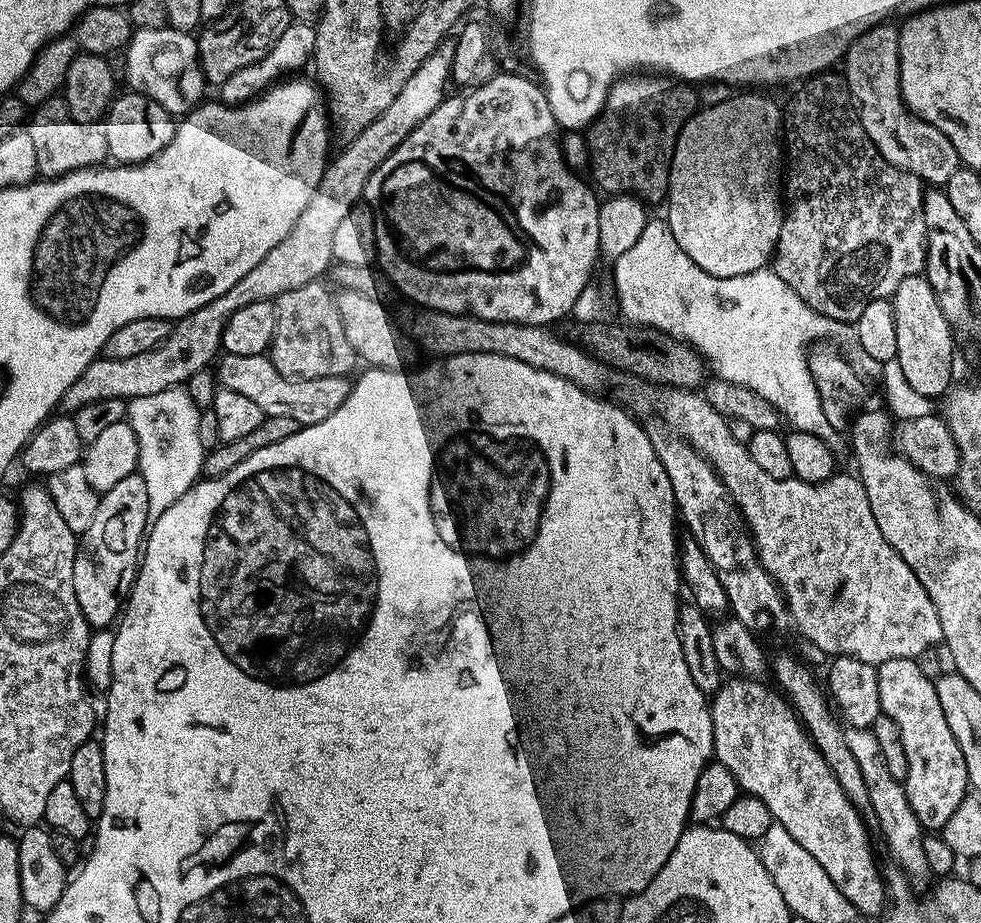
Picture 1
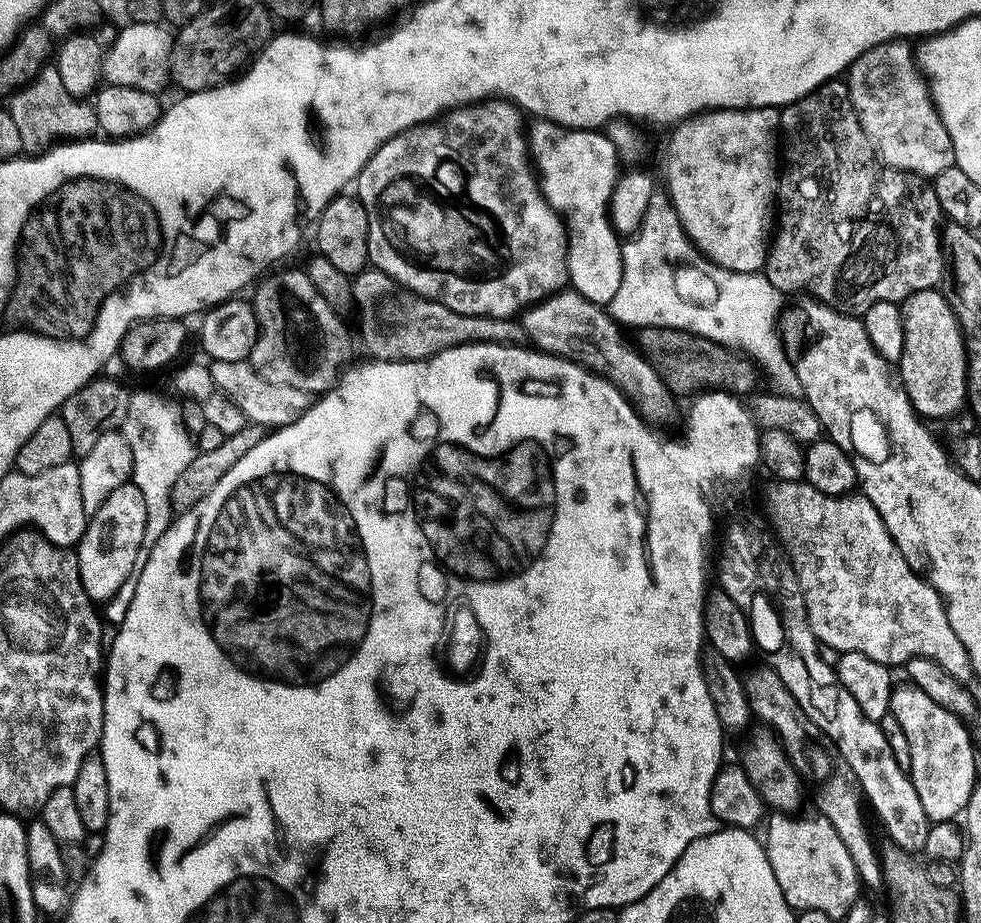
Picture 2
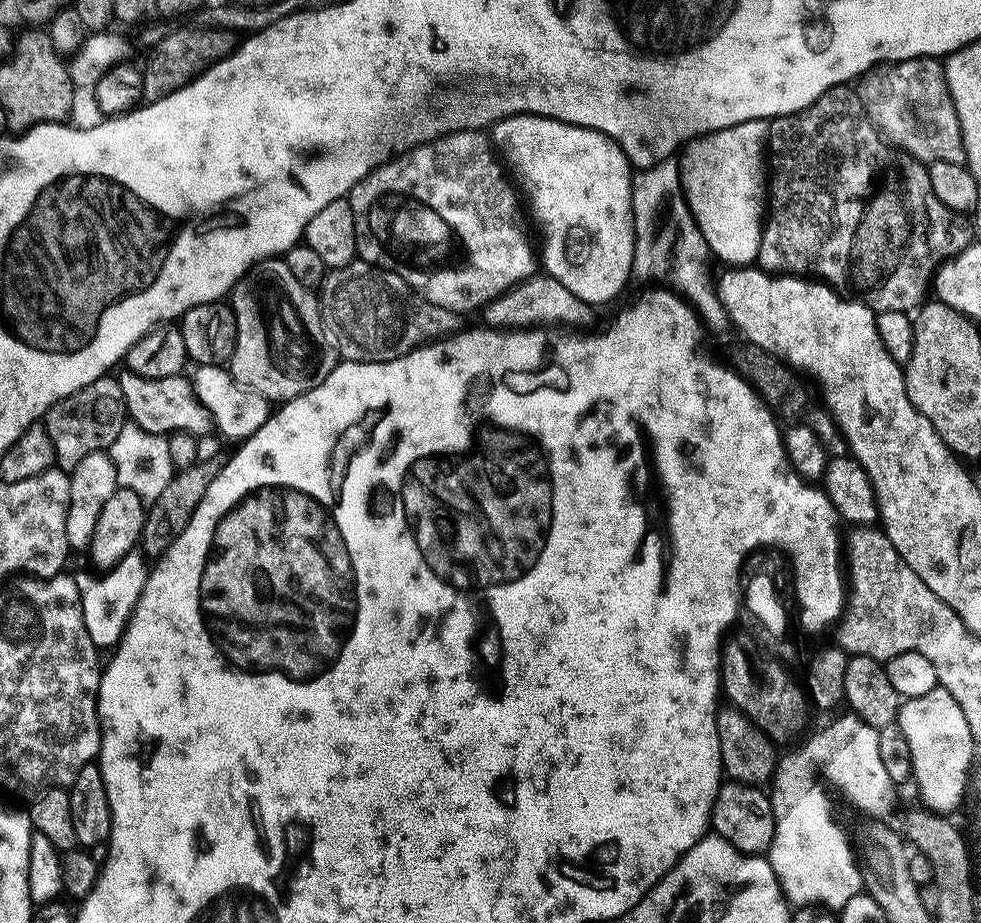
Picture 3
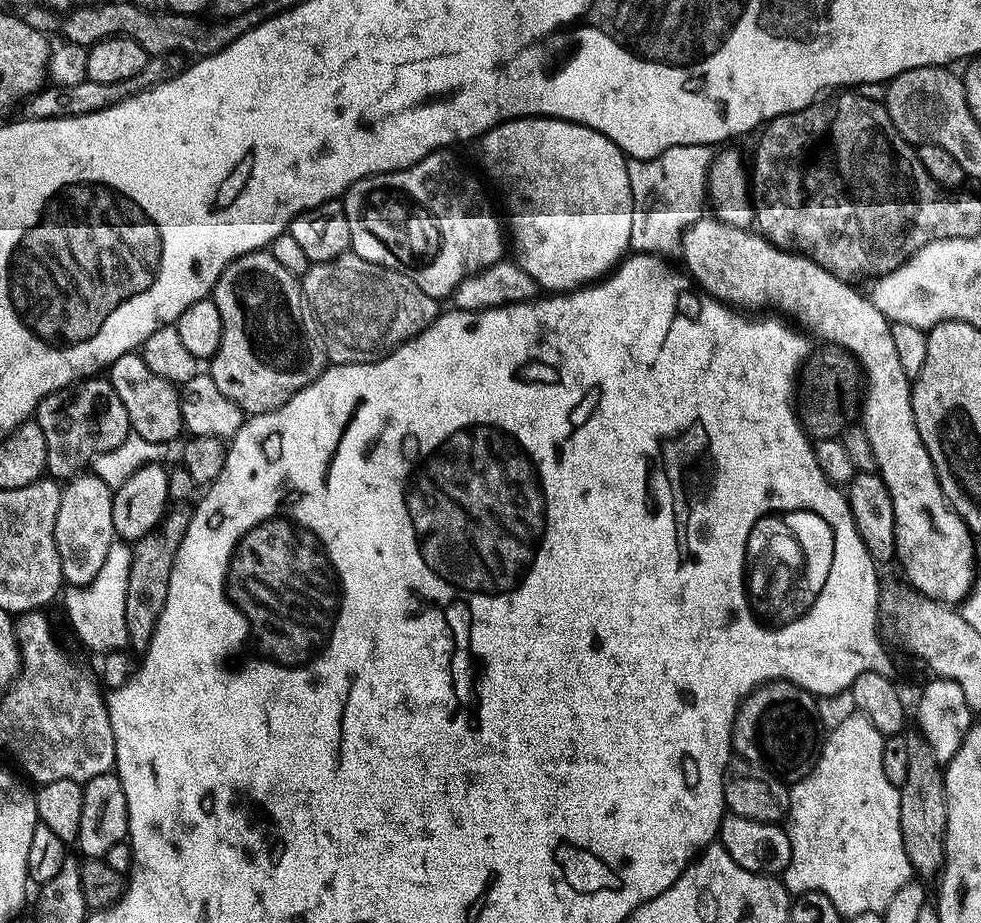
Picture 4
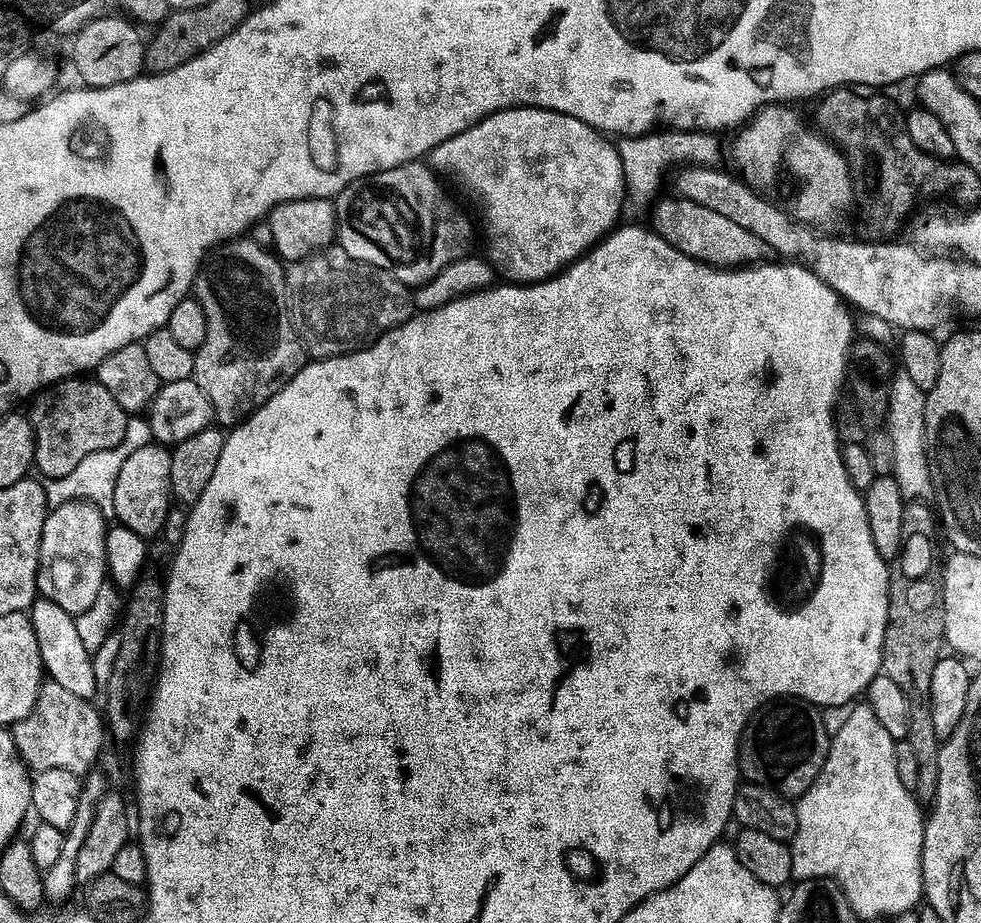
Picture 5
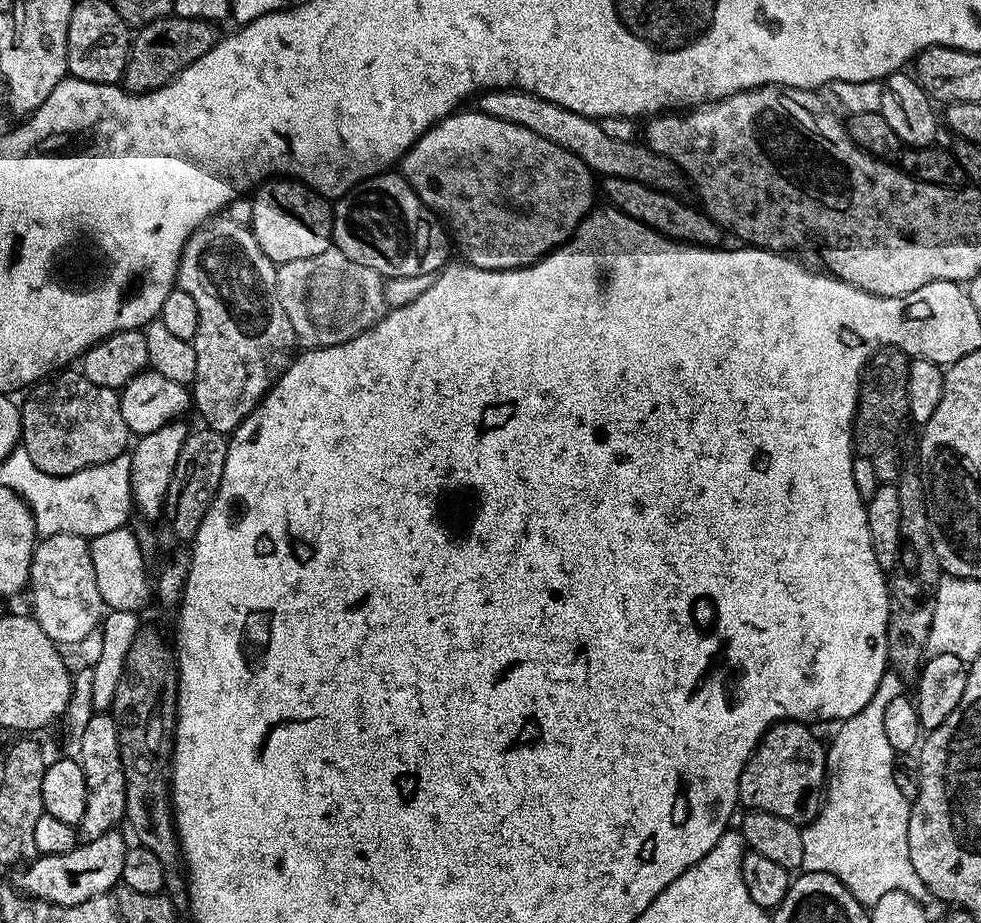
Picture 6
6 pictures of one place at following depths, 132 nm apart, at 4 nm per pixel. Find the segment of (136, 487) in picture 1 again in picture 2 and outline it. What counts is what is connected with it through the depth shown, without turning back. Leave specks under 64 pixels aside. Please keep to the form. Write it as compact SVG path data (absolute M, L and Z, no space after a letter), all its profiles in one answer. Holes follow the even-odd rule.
M134 483L118 486L96 512L91 513L84 537L75 545L74 558L80 567L80 581L86 594L94 602L107 602L118 594L134 568L135 554L142 545L142 534L146 527L146 503L142 490Z

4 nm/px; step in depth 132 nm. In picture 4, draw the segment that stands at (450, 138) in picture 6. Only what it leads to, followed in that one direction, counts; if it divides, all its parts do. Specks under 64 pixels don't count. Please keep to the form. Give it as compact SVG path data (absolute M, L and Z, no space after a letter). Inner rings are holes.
M526 116L518 120L507 120L504 124L499 124L496 128L491 128L489 132L485 132L483 136L479 137L478 145L480 144L480 160L484 163L484 168L488 171L488 176L501 188L502 191L508 195L508 220L506 216L506 228L510 233L510 248L516 251L514 255L514 262L518 266L522 266L522 270L526 270L526 274L530 274L530 278L534 278L534 282L541 289L547 290L552 294L559 294L562 292L571 292L574 288L582 288L589 284L595 284L597 280L604 279L625 256L629 255L630 252L630 222L632 221L632 191L630 190L630 174L628 173L628 160L624 155L624 151L620 149L615 142L610 138L606 138L598 130L593 128L587 128L581 124L575 124L569 120L554 120L550 116Z

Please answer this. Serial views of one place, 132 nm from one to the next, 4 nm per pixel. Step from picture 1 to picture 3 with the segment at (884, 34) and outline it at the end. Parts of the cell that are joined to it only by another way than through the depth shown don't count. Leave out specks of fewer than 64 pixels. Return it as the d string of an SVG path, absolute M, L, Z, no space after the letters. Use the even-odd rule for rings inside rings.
M919 56L913 60L897 60L877 64L875 68L871 68L859 77L858 91L866 115L899 151L925 162L942 160L959 164L965 163L964 131L960 129L960 118L956 113L951 90L948 88L944 64L939 59Z

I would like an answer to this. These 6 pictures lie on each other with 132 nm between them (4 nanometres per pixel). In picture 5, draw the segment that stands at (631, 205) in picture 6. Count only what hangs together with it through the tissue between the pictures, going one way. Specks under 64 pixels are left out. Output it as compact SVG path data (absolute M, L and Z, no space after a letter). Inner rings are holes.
M657 199L651 205L651 208L653 207L651 231L661 236L670 246L674 246L679 252L690 258L700 260L704 264L711 264L717 270L748 266L761 259L761 242L744 230L742 226L730 222L729 218L724 218L721 214L693 207L684 199L673 199Z

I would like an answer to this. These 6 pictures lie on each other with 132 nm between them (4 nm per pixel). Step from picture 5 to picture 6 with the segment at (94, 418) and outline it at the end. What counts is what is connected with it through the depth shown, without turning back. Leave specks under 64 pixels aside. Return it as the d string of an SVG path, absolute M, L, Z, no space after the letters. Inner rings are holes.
M64 370L40 381L27 393L20 404L22 418L22 447L30 454L34 466L51 476L72 476L95 464L105 464L129 451L130 433L126 418L122 418L120 392L115 388L98 386L86 378L83 371Z

